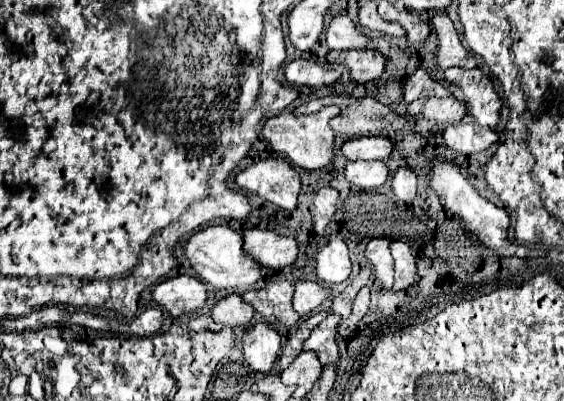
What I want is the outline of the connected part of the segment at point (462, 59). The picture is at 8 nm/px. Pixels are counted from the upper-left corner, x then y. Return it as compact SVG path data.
M433 16L431 24L437 34L437 64L441 70L447 70L451 66L459 68L469 68L471 64L471 54L463 48L457 30L451 22L449 16Z

